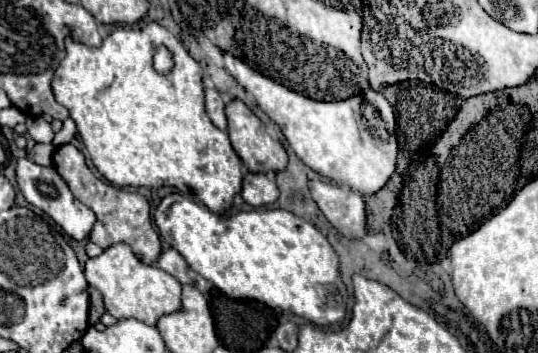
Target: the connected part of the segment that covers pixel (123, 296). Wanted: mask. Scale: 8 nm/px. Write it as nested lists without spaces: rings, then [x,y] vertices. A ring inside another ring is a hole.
[[[117,243],[105,249],[99,257],[85,263],[87,283],[103,293],[105,309],[117,319],[137,319],[145,325],[155,325],[163,315],[177,313],[181,309],[181,283],[157,265],[141,263],[129,245]]]

